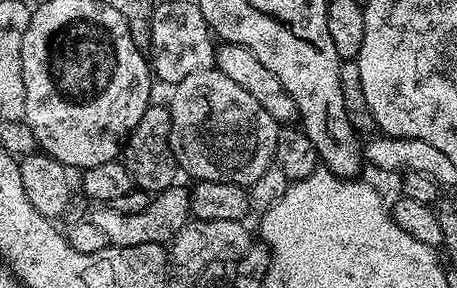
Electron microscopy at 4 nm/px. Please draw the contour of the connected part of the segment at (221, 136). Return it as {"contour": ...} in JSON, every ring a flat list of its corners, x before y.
{"contour":[[215,68,199,70,186,80,175,83,170,101,172,127,170,128,170,148,176,157,176,165,196,182,218,180,233,182,249,187,274,165,278,132,280,126,246,92,238,88,230,76]]}

